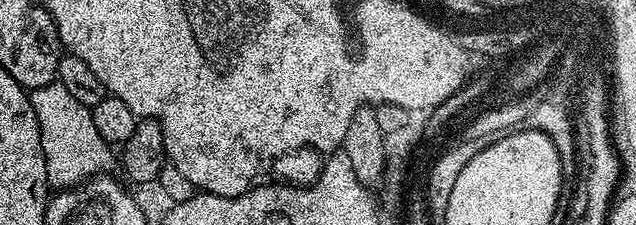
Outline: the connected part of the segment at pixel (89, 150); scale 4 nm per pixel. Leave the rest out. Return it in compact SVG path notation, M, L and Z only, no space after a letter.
M58 82L31 89L34 118L38 118L38 134L42 142L42 154L46 158L46 178L49 189L63 190L94 176L111 173L113 149L104 141L94 126L92 109L82 106Z

